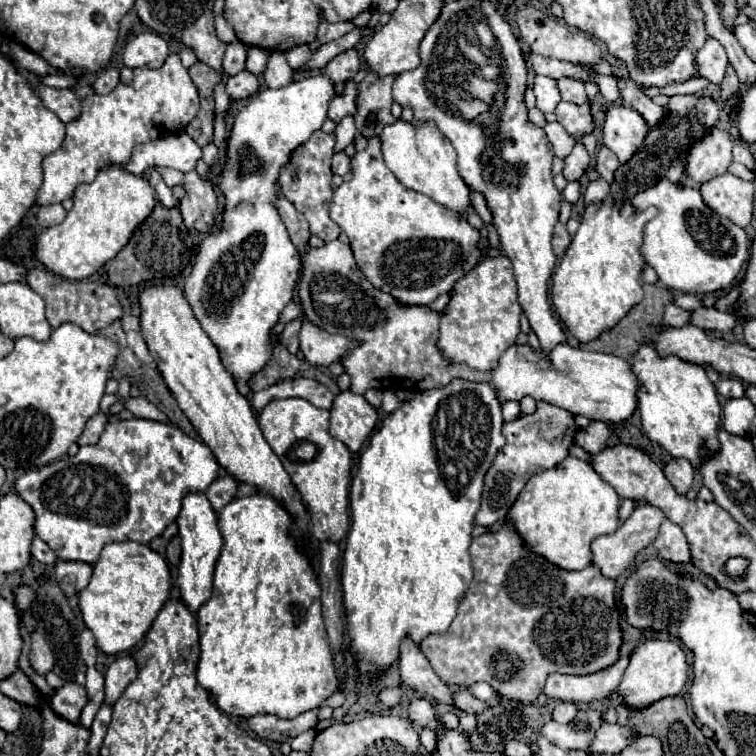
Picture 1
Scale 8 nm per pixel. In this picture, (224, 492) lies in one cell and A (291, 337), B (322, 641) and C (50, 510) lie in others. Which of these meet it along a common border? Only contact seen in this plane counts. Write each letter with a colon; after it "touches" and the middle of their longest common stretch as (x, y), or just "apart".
A: apart
B: touches (226, 504)
C: touches (213, 482)

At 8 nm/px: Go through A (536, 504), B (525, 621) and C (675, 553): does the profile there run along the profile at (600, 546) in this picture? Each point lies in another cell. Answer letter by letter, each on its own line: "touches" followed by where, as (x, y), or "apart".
A: touches (598, 537)
B: touches (602, 572)
C: touches (658, 531)

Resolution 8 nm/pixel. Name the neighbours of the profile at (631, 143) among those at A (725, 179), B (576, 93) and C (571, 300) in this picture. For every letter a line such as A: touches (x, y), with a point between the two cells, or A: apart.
A: apart
B: apart
C: touches (639, 149)

